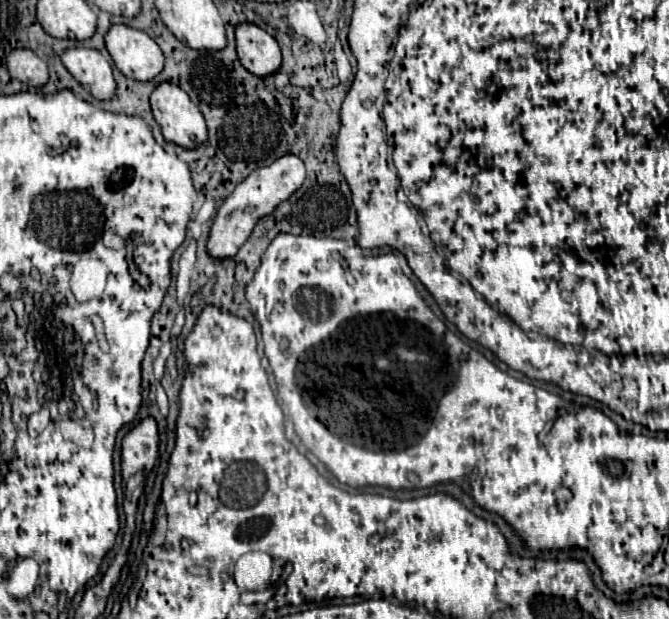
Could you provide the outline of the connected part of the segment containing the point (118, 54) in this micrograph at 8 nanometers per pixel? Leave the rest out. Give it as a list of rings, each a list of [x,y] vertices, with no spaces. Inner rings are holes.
[[[115,24],[107,32],[105,42],[115,66],[127,78],[147,82],[163,70],[165,56],[161,48],[141,30]]]

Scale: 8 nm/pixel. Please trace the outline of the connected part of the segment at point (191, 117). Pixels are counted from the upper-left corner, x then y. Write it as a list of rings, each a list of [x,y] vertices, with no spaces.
[[[161,84],[151,94],[151,108],[163,138],[181,148],[197,148],[207,140],[207,126],[199,108],[175,84]]]

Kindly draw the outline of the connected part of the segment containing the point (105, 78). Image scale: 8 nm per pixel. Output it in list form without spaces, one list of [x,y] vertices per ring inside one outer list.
[[[71,48],[61,56],[65,68],[79,80],[79,84],[87,86],[91,96],[97,100],[109,100],[115,94],[115,80],[109,62],[97,50],[87,48]]]

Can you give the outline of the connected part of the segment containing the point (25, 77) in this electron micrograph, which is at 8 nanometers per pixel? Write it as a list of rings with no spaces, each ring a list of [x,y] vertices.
[[[13,50],[7,56],[7,68],[11,78],[17,78],[27,86],[39,88],[39,86],[45,86],[49,80],[47,64],[31,50]]]

